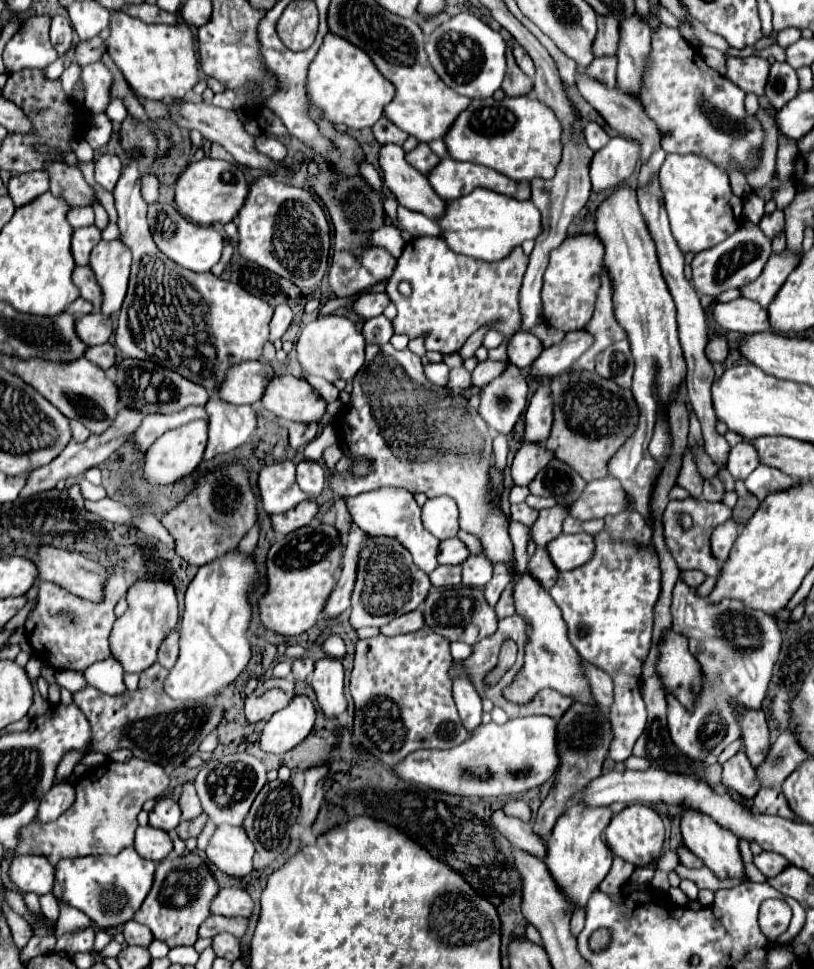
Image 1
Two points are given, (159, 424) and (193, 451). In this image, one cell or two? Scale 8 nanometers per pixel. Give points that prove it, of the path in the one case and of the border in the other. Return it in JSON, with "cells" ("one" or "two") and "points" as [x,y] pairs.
{"cells":"two","points":[[144,451],[147,451],[147,448],[167,430],[172,430],[194,421],[205,421],[208,423]]}

